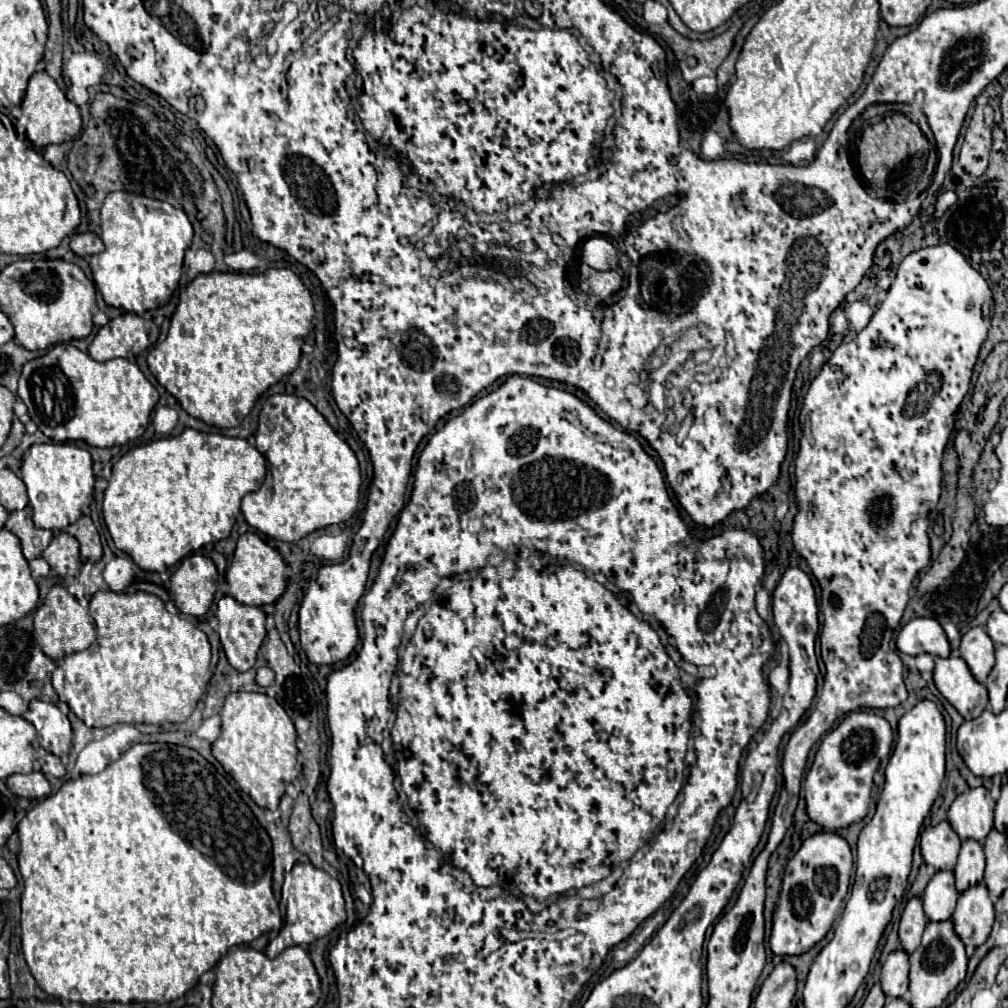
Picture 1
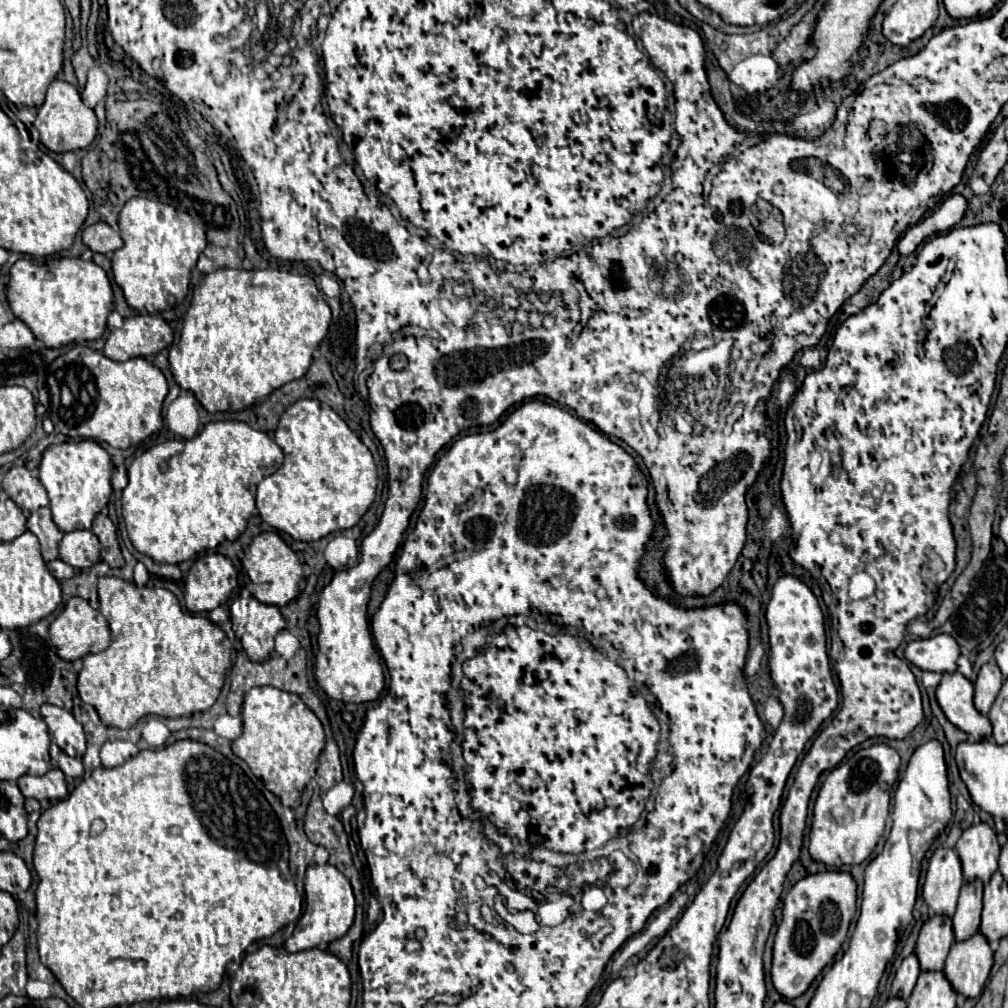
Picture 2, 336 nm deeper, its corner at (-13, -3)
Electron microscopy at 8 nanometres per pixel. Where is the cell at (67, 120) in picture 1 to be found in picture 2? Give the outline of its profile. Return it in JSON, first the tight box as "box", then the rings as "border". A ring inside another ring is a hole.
{"box":[34,80,98,152],"border":[[[54,80],[48,86],[46,100],[42,108],[36,114],[34,126],[40,132],[40,142],[50,150],[50,152],[74,152],[90,146],[96,138],[98,130],[98,118],[92,108],[86,108],[84,102],[80,100],[80,92],[68,84],[66,80]]]}

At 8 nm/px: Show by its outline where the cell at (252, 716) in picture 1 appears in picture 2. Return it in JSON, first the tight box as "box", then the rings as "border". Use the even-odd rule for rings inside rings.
{"box":[232,686,324,808],"border":[[[256,686],[244,696],[242,724],[244,730],[232,742],[232,752],[250,766],[256,778],[262,778],[264,786],[282,800],[282,806],[296,808],[324,748],[320,720],[296,694],[274,686]]]}

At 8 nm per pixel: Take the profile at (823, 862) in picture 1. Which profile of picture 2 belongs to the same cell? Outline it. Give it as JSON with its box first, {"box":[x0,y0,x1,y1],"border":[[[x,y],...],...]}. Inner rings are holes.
{"box":[772,870,856,1000],"border":[[[826,870],[808,874],[798,880],[784,898],[784,918],[774,938],[772,982],[776,990],[794,1000],[812,984],[812,980],[834,960],[848,934],[852,916],[856,914],[856,882],[850,872]]]}

